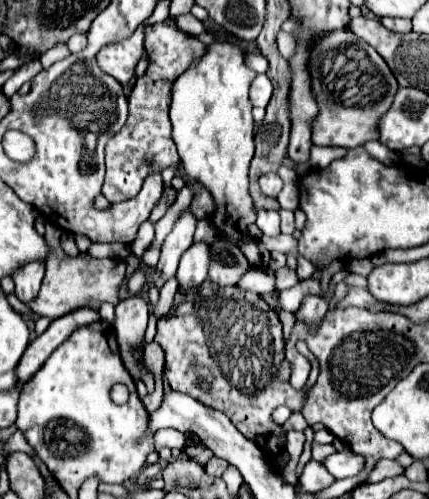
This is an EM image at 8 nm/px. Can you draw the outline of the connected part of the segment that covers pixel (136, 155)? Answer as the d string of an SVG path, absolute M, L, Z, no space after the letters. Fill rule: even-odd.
M173 18L163 24L155 24L145 32L145 48L149 52L149 68L137 78L131 94L129 94L129 118L121 132L107 142L105 158L107 158L107 174L103 184L103 196L115 204L137 196L143 180L151 172L161 172L165 168L179 168L181 160L171 138L171 122L169 122L169 102L171 102L171 86L173 82L189 68L189 64L205 54L205 44L197 38L175 28ZM151 158L153 164L147 166L143 160Z

